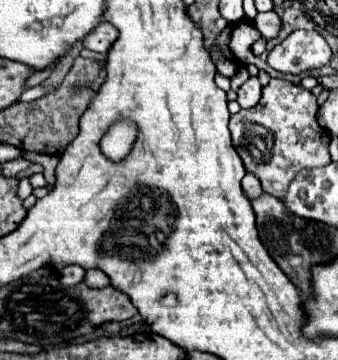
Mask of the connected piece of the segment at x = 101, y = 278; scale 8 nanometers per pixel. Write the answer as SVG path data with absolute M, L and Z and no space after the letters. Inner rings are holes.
M86 270L84 282L90 288L104 288L104 286L110 284L110 278L104 272L100 272L100 270Z

